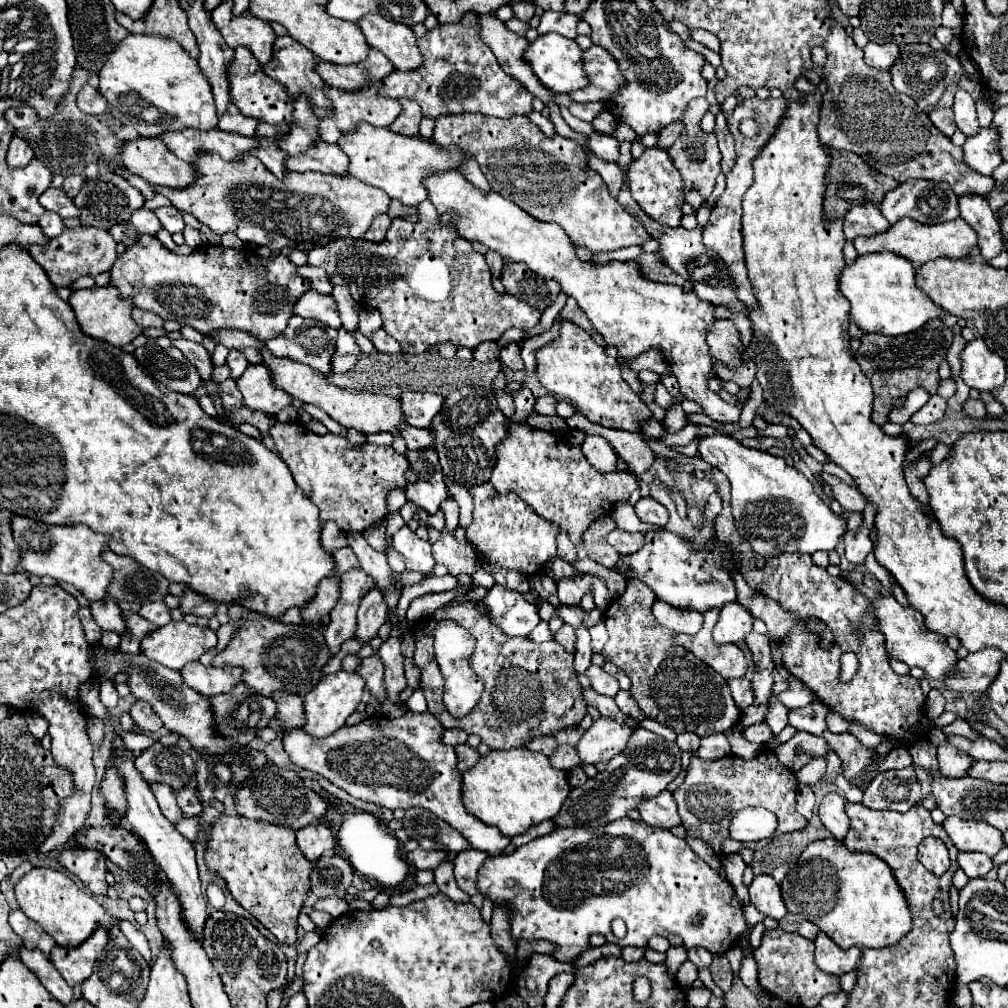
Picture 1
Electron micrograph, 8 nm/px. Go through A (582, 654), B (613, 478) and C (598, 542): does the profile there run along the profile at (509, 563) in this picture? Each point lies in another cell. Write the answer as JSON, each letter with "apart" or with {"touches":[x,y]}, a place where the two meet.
{"A":"apart","B":{"touches":[526,503]},"C":"apart"}

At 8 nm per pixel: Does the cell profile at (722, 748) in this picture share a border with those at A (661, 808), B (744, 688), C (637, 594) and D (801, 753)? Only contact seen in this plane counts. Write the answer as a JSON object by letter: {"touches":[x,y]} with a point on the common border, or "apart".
{"A":"apart","B":"apart","C":{"touches":[711,733]},"D":"apart"}

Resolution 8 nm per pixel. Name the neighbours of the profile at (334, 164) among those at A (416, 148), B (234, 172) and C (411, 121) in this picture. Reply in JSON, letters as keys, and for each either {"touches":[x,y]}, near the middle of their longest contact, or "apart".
{"A":{"touches":[347,156]},"B":{"touches":[317,172]},"C":"apart"}

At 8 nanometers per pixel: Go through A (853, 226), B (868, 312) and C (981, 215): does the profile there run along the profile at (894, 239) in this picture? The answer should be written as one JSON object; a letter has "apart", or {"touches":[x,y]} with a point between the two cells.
{"A":{"touches":[873,235]},"B":{"touches":[892,253]},"C":{"touches":[972,227]}}

